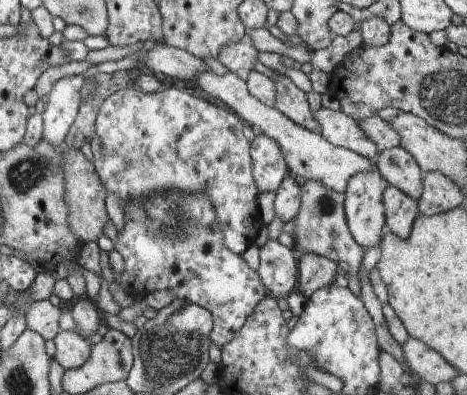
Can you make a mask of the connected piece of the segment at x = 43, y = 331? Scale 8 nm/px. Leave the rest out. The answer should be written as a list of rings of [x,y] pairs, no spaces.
[[[50,299],[31,302],[25,315],[26,327],[40,333],[44,339],[53,340],[61,330],[58,323],[60,315],[60,307],[54,306]]]

